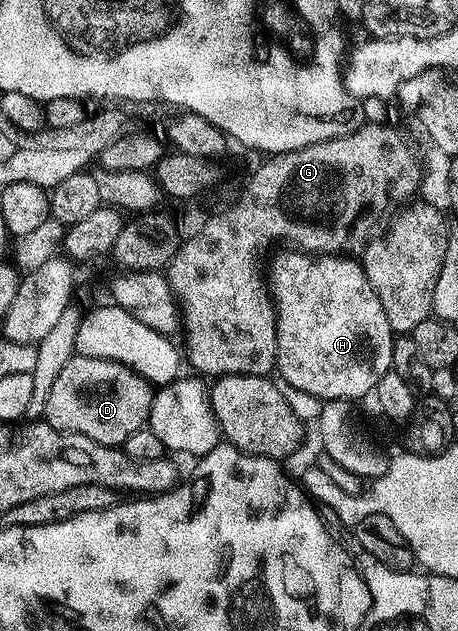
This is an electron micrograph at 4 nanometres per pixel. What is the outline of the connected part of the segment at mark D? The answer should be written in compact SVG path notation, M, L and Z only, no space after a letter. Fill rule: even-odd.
M75 354L68 366L60 370L56 382L52 382L52 390L48 390L44 420L61 432L84 434L92 442L121 446L128 434L136 434L147 423L153 400L154 392L147 381L130 368L111 360Z

